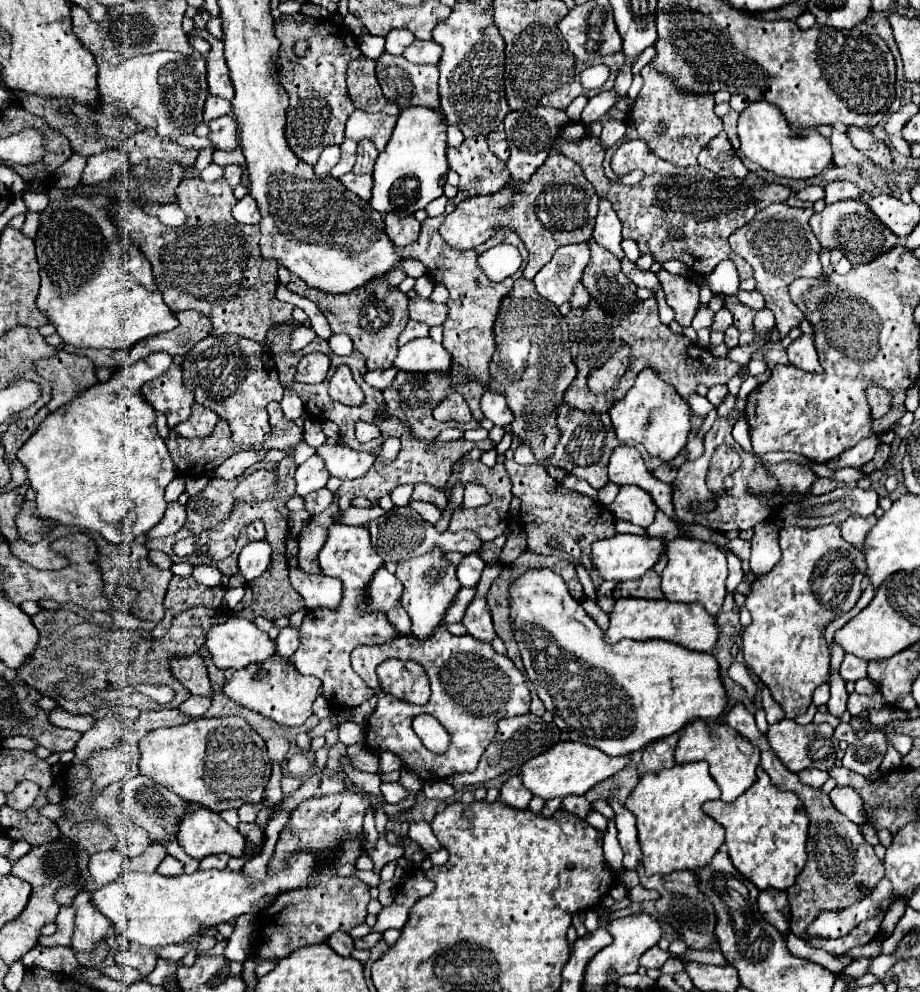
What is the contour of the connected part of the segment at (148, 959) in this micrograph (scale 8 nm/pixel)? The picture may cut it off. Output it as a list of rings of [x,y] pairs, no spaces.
[[[130,948],[130,950],[120,950],[116,954],[116,964],[136,968],[142,976],[146,976],[146,974],[150,974],[154,970],[156,960],[158,960],[156,952],[146,950],[146,948]]]

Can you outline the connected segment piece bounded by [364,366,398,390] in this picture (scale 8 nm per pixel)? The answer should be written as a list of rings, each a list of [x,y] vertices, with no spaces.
[[[392,366],[392,368],[388,368],[388,370],[376,370],[376,372],[368,372],[364,380],[366,380],[366,382],[372,386],[372,388],[386,390],[386,388],[392,384],[392,380],[394,380],[396,372],[398,372],[398,370]]]

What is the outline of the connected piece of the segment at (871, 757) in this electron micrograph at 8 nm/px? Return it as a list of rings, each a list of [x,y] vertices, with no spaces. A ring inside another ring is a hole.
[[[874,730],[866,732],[862,738],[858,738],[854,744],[846,748],[842,764],[852,772],[858,772],[866,780],[870,780],[878,772],[884,754],[886,754],[886,734]]]

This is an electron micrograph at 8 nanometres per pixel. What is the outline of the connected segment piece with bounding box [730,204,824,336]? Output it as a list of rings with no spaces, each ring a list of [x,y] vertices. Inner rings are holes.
[[[772,204],[730,236],[730,248],[754,268],[756,290],[764,296],[766,308],[774,312],[776,326],[782,336],[786,336],[790,328],[798,326],[804,320],[804,312],[798,306],[794,306],[794,302],[788,298],[790,282],[800,276],[824,278],[822,264],[820,264],[822,244],[810,230],[808,224],[810,216],[812,216],[810,208]]]

